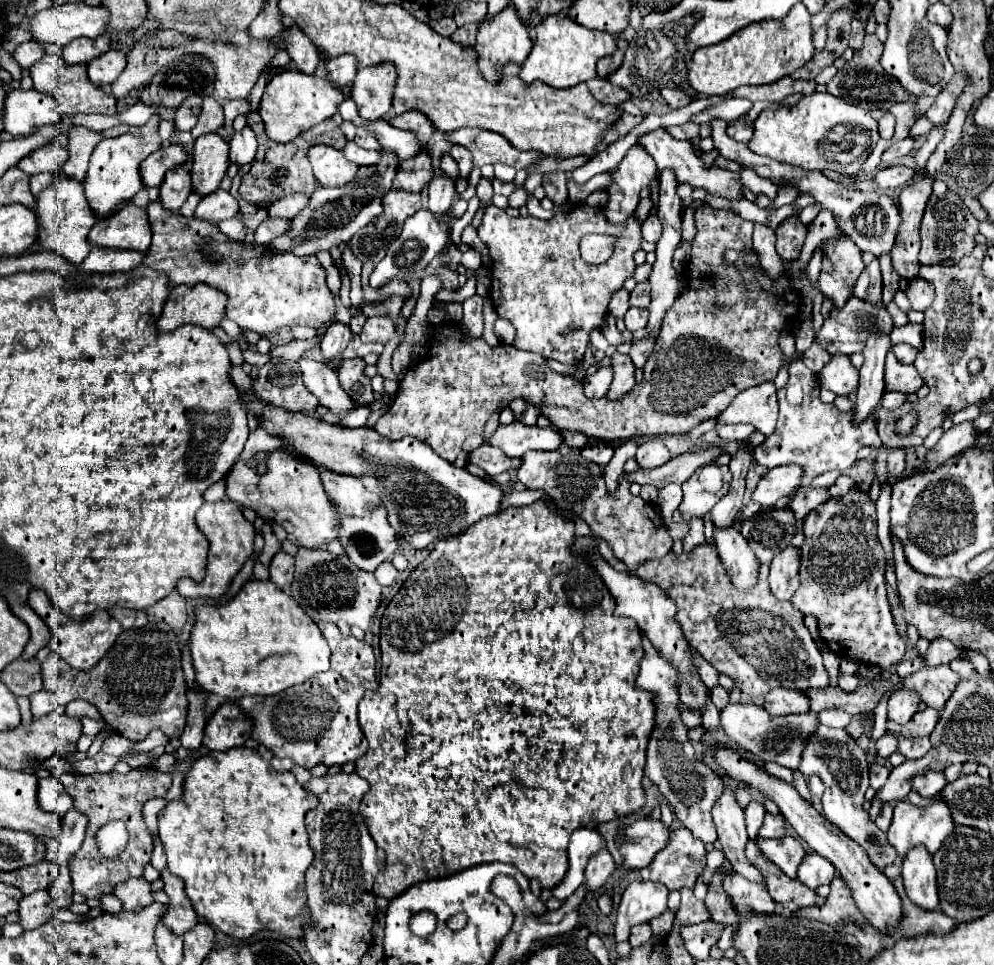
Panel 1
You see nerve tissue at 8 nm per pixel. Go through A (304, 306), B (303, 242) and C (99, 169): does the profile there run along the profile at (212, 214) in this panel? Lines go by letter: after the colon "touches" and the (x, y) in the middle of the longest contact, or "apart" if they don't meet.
A: touches (206, 220)
B: apart
C: apart

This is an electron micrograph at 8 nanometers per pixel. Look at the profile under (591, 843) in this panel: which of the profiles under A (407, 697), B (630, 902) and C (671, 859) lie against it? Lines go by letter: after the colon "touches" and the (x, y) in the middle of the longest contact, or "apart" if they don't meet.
A: touches (566, 852)
B: apart
C: apart

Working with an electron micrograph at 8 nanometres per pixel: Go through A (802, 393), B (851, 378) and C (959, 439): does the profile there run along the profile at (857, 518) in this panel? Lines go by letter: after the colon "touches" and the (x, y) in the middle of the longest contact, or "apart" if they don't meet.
A: touches (814, 509)
B: apart
C: apart

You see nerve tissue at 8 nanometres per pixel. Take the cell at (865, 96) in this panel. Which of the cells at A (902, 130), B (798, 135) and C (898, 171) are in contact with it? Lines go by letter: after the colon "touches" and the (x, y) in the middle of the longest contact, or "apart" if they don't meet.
A: touches (896, 104)
B: touches (848, 101)
C: apart

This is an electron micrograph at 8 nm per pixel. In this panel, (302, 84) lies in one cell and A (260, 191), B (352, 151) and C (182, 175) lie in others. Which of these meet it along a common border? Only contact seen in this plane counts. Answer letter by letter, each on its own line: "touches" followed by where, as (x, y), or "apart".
A: touches (294, 137)
B: apart
C: apart

